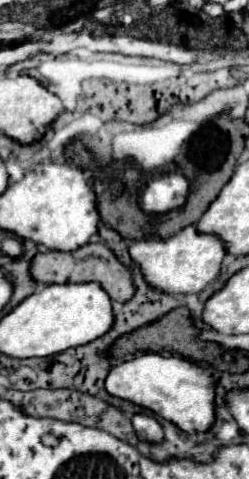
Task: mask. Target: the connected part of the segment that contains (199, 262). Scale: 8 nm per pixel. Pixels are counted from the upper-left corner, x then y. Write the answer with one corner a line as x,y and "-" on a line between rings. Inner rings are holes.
185,226
177,234
161,240
159,236
147,236
139,240
127,240
131,258
141,266
145,280
167,294
195,294
207,284
215,282
221,274
223,258
227,256
225,242
217,234
201,234
195,226

